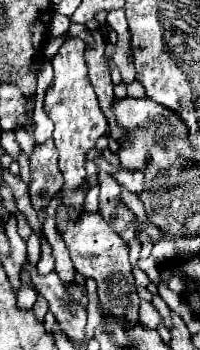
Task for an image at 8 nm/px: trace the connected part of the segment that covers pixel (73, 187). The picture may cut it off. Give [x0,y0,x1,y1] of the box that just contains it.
[45,37,109,219]

